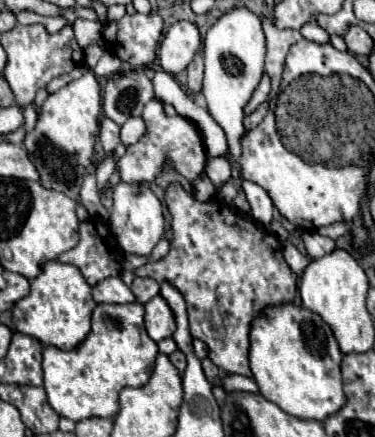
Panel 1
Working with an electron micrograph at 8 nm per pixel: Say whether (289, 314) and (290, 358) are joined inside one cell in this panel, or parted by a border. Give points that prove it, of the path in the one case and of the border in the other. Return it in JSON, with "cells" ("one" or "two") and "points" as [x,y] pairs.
{"cells":"one","points":[[283,336]]}

